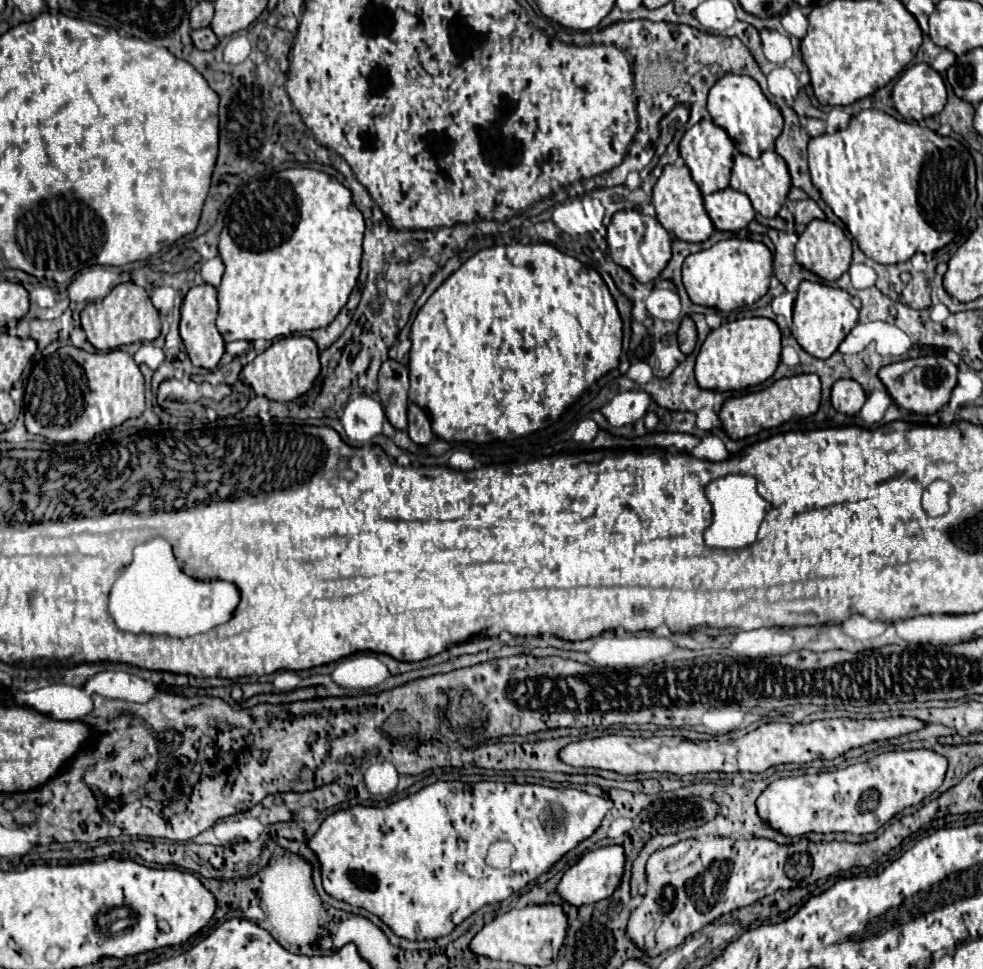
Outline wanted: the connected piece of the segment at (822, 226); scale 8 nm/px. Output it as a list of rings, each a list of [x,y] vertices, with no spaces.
[[[812,220],[796,244],[796,262],[826,282],[838,280],[850,266],[852,244],[836,224]]]

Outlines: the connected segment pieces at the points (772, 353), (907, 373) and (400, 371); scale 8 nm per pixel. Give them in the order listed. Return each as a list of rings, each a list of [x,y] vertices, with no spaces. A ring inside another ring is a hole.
[[[740,318],[734,322],[724,322],[720,328],[712,330],[702,342],[696,356],[696,382],[704,390],[728,392],[744,390],[768,380],[780,362],[780,330],[776,322],[768,318]]]
[[[942,356],[908,358],[904,362],[882,366],[878,372],[882,384],[886,386],[896,406],[916,412],[916,414],[934,414],[944,404],[948,404],[950,394],[956,384],[956,374],[958,374],[958,368],[948,358],[942,358]]]
[[[386,360],[378,376],[378,396],[390,424],[396,430],[406,430],[408,406],[408,367],[396,360]]]

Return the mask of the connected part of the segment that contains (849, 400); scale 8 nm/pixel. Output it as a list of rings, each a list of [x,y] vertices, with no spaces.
[[[838,380],[832,386],[832,406],[846,416],[858,416],[866,402],[866,392],[856,380]]]

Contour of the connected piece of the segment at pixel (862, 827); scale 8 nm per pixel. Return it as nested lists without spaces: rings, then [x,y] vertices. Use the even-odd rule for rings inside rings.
[[[892,750],[842,770],[774,780],[760,794],[756,806],[758,814],[786,836],[800,836],[806,832],[868,834],[876,832],[904,808],[920,804],[938,790],[946,768],[946,756],[934,750]]]

